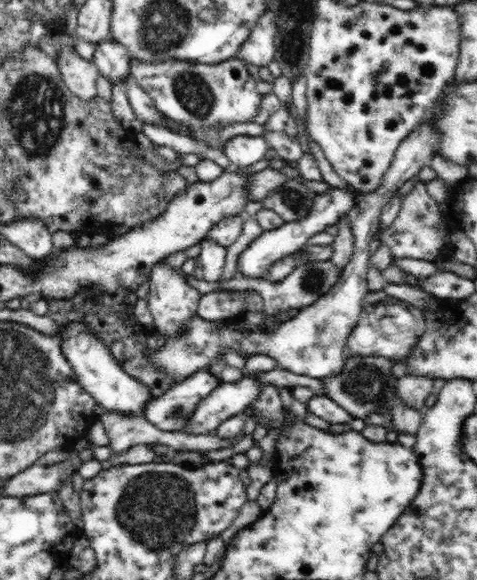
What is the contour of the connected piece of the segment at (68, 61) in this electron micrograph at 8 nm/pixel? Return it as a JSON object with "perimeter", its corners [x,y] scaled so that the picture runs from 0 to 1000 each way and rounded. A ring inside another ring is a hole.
{"perimeter":[[[136,79],[117,109],[140,152],[170,171],[191,172],[203,164],[205,114],[172,100],[153,81]]]}

